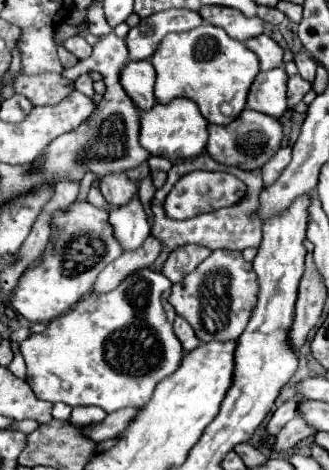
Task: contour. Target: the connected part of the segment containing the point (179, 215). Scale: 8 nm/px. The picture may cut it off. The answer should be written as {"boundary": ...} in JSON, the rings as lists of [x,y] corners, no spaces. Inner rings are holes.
{"boundary":[[[193,171],[183,175],[171,189],[165,199],[165,213],[173,219],[191,219],[201,213],[209,213],[213,209],[229,207],[239,201],[247,191],[247,185],[231,173],[207,173],[207,171]]]}

